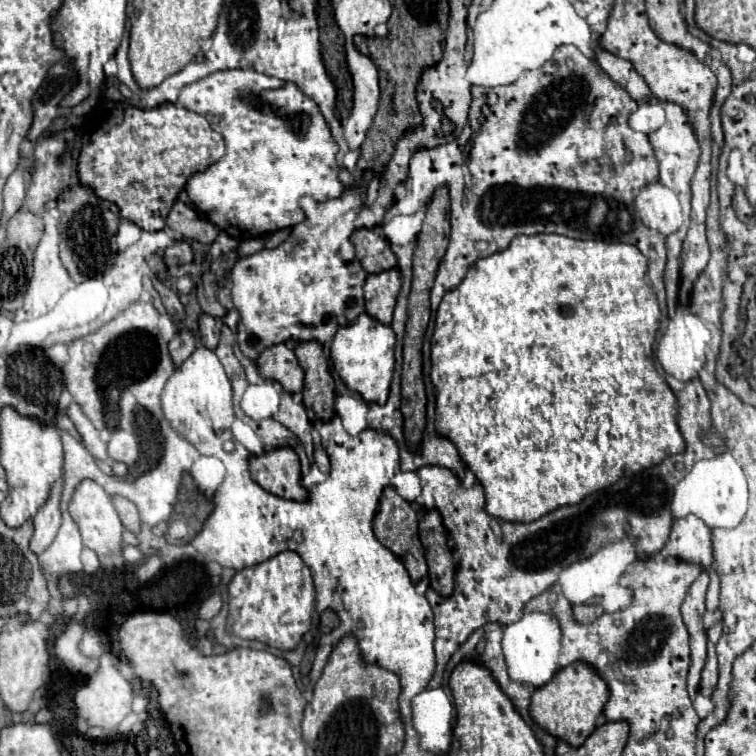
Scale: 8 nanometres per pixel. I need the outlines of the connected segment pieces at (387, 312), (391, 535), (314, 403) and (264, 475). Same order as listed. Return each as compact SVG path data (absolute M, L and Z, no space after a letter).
M398 269L368 275L368 279L364 283L366 313L372 315L372 319L390 325L400 285L402 285L402 281L400 281Z
M386 487L382 491L382 497L380 497L380 503L378 503L378 513L374 517L374 523L372 523L372 529L374 529L374 535L376 539L388 547L406 567L408 575L412 577L414 583L418 583L426 573L428 573L428 567L426 567L426 559L424 559L424 547L418 539L418 521L416 521L416 511L412 509L412 505L402 499L394 487Z
M302 343L294 349L306 379L304 379L304 405L312 411L314 421L328 423L334 415L334 381L328 371L328 361L320 343Z
M278 447L264 451L264 455L250 455L250 475L266 491L294 501L308 497L300 481L300 461L294 449Z

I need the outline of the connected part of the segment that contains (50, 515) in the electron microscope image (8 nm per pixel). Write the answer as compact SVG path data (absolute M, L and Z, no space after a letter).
M56 481L54 489L50 493L50 499L34 517L34 533L32 533L32 539L30 539L30 551L34 555L40 555L52 543L52 539L56 537L56 531L62 523L60 509L58 509L60 487L62 487L62 481Z

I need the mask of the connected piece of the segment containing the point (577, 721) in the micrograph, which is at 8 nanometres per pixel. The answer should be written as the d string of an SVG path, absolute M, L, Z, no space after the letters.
M572 663L564 669L560 669L550 683L544 687L538 687L530 699L530 715L536 725L540 725L544 731L560 737L570 747L580 747L588 735L596 729L596 719L600 717L604 703L608 701L608 687L602 681L602 677L586 663Z

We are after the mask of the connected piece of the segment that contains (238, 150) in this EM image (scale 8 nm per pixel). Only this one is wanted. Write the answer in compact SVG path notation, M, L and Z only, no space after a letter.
M226 69L216 71L196 83L186 85L176 105L204 115L216 131L222 133L226 143L226 155L210 165L206 171L188 177L186 193L198 211L208 215L208 221L232 239L252 239L252 235L274 233L284 227L294 227L304 219L300 209L300 197L308 195L316 201L338 199L344 191L338 181L336 153L338 145L330 135L330 129L318 109L318 105L306 97L294 83L274 79L252 69Z

